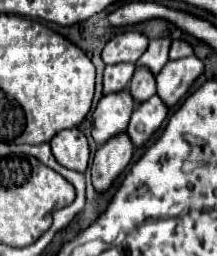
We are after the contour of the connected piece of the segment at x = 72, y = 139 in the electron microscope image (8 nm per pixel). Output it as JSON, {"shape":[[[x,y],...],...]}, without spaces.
{"shape":[[[78,128],[62,130],[60,134],[56,134],[56,138],[52,138],[50,146],[52,146],[54,158],[62,166],[66,166],[70,170],[76,170],[76,172],[84,172],[86,170],[90,152],[88,152],[86,136]]]}

